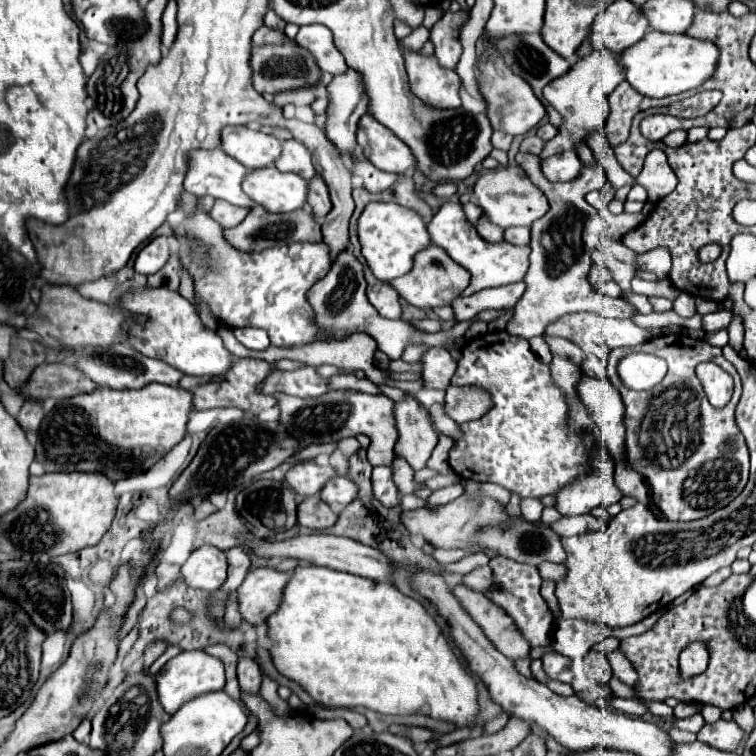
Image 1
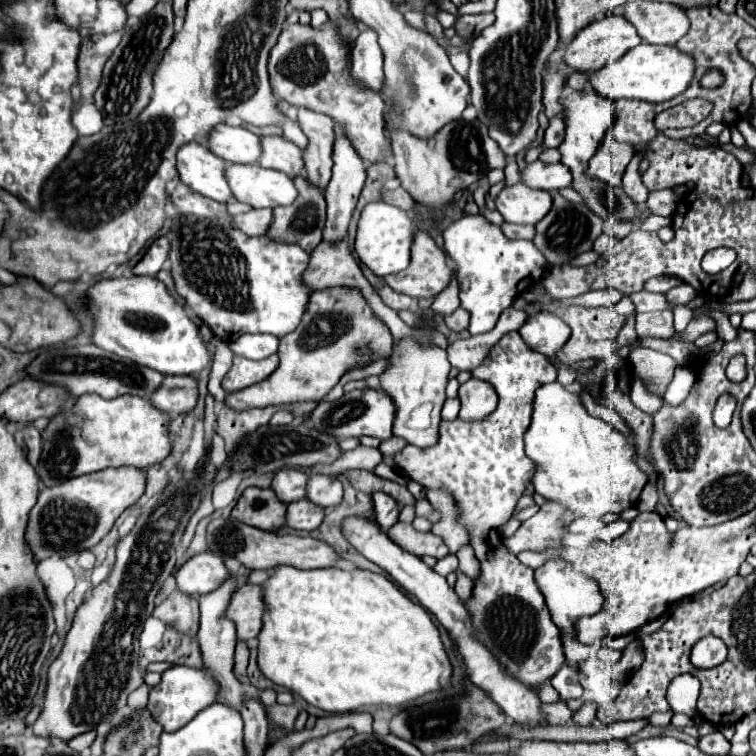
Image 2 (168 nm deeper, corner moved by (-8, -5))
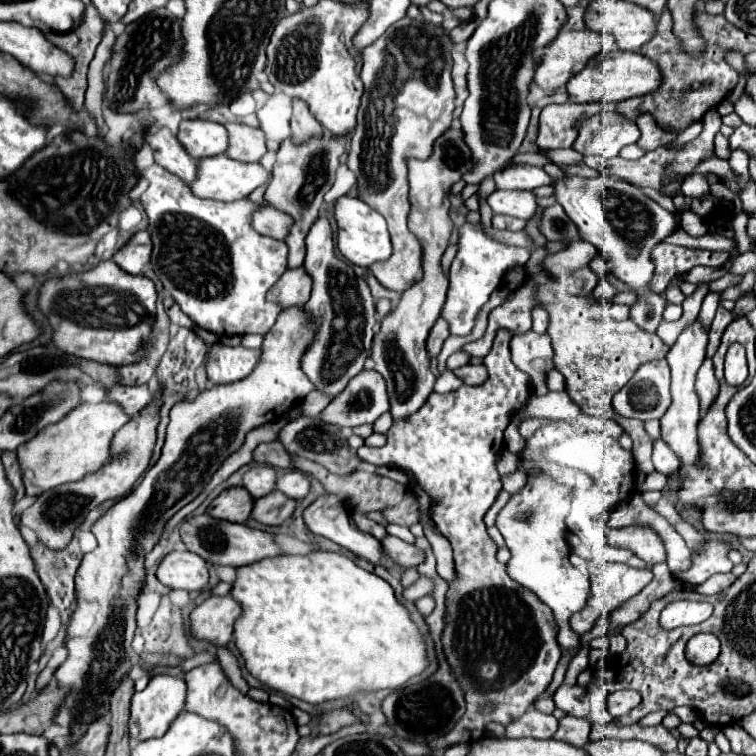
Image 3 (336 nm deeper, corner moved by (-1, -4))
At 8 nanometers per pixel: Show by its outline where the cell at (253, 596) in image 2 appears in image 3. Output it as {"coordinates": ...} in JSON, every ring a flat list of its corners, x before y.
{"coordinates":[[209,597,189,615,191,637,209,645,227,645,233,635,233,623,241,607,233,597]]}

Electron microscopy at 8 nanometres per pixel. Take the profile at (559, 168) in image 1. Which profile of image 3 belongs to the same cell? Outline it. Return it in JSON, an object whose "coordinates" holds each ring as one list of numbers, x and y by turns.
{"coordinates":[[507,165,493,173,497,189,535,189,541,185,551,185,551,177,533,165]]}

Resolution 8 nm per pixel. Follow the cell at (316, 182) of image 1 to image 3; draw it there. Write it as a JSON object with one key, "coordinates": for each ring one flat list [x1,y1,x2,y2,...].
{"coordinates":[[293,99,293,115,291,115,291,131,293,141,303,143,313,135,323,133,321,123,315,121,313,113,309,113,309,107,301,99]]}

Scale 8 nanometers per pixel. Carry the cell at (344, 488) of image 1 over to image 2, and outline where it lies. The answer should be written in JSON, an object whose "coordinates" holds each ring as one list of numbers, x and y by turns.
{"coordinates":[[322,474,310,476,306,490,308,500,312,500,322,508,338,506,338,502,342,502,344,498,344,486,336,476,322,476]]}

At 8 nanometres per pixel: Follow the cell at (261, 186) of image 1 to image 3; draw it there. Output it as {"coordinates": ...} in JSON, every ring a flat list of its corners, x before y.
{"coordinates":[[227,155,199,159,197,181,189,185,197,197,213,201,237,201,247,197,271,175,259,163,233,161]]}

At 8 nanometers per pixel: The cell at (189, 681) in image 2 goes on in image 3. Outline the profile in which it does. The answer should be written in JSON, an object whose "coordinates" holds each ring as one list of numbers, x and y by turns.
{"coordinates":[[153,675,143,691,131,697,131,717,129,717,129,737,133,741,147,741,153,737,163,737,171,721,183,711,185,705,185,681,173,675]]}

